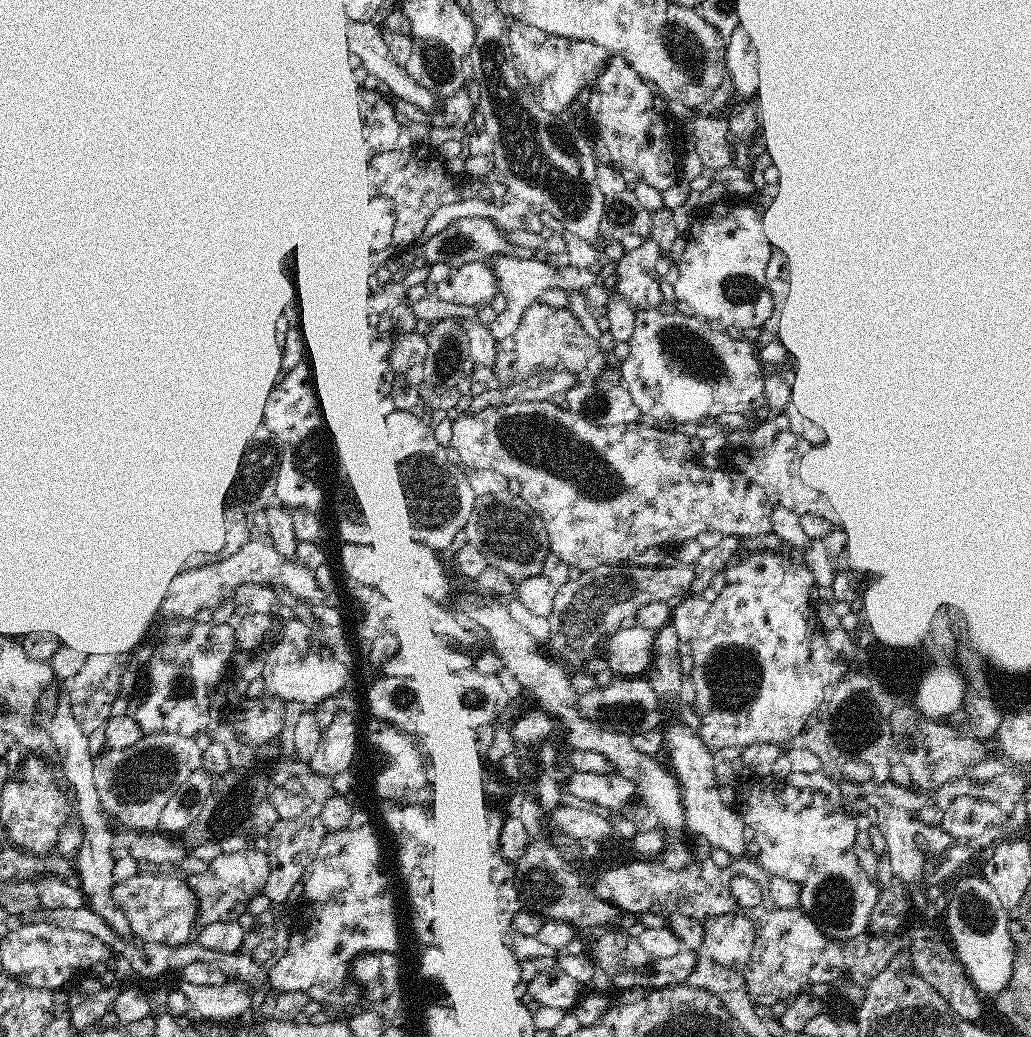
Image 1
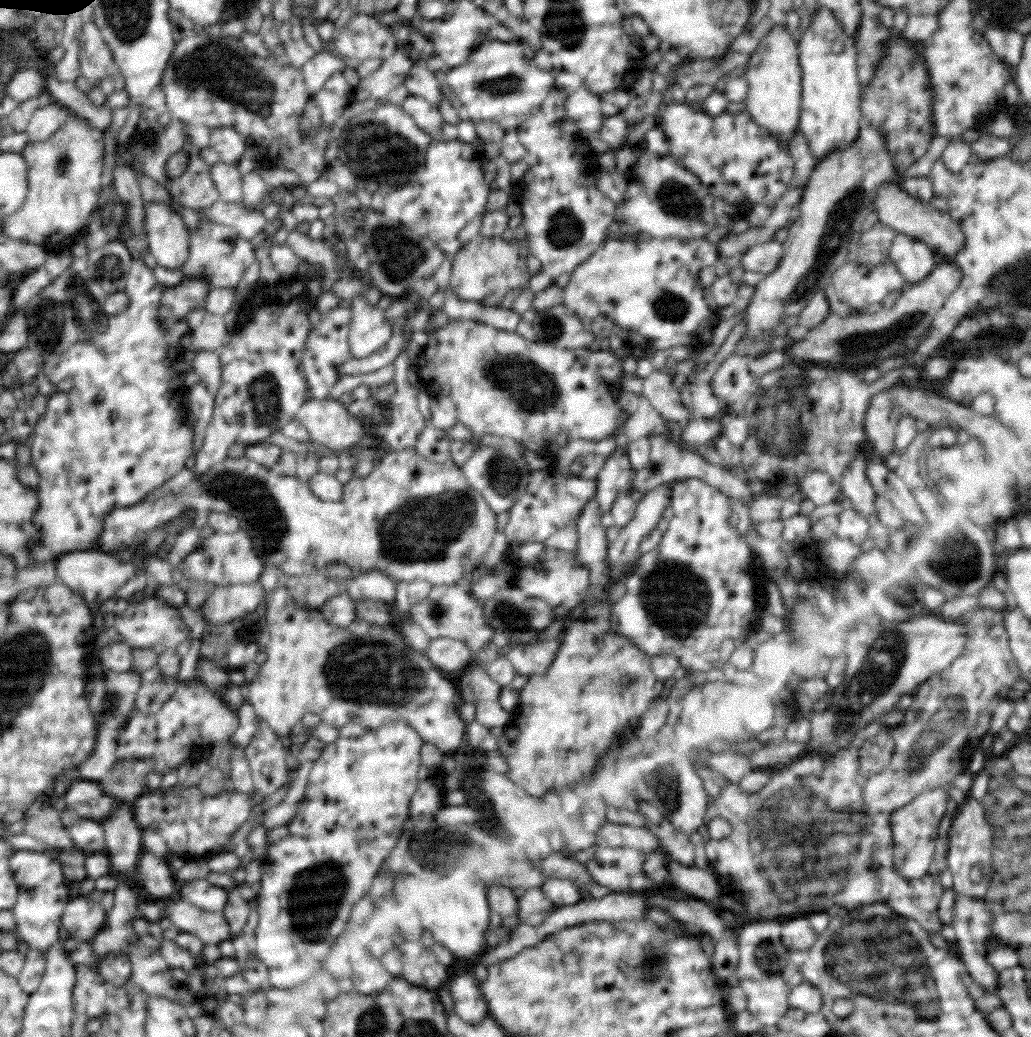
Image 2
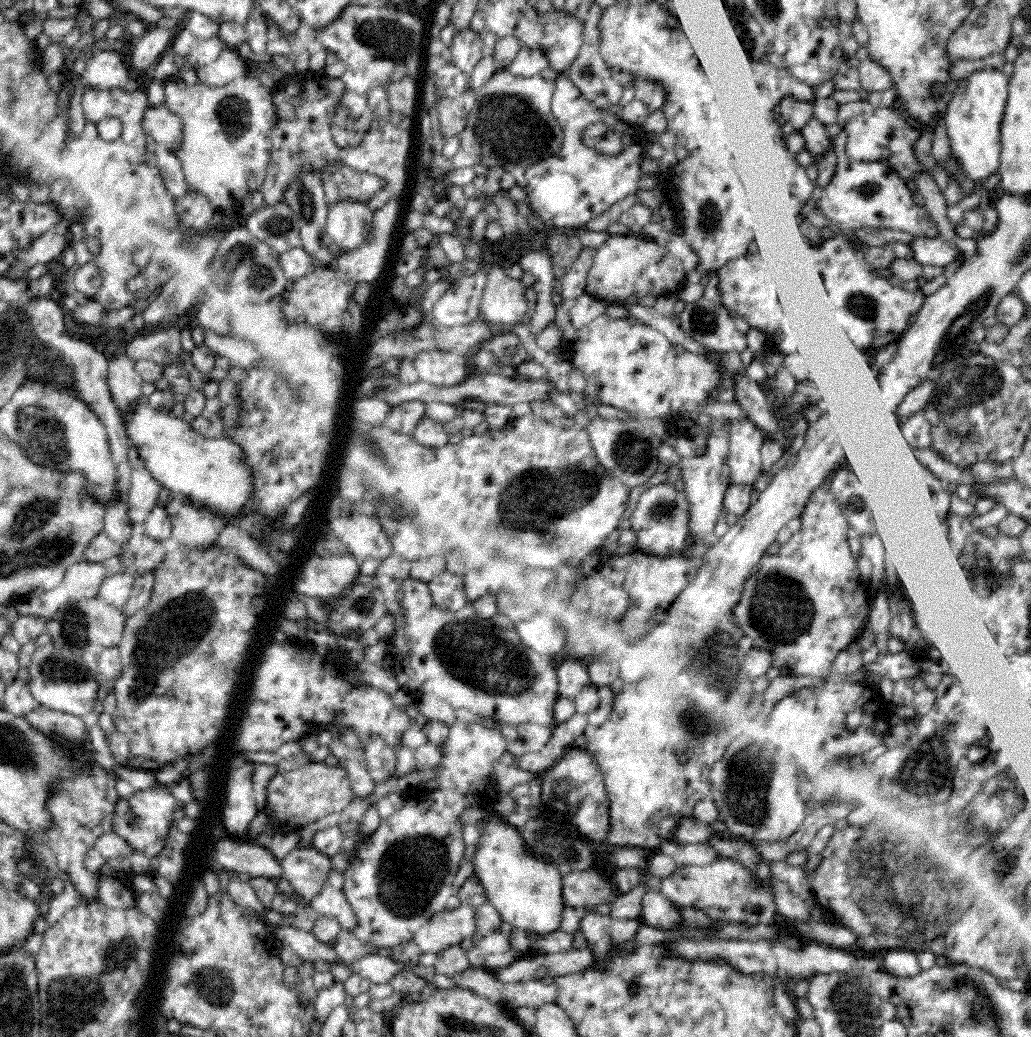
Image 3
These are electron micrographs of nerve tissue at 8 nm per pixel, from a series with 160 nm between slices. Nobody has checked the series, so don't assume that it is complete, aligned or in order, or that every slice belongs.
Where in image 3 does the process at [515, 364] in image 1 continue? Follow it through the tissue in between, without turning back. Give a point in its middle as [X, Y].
[627, 268]

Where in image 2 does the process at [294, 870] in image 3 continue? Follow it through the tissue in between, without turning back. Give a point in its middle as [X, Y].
[201, 892]

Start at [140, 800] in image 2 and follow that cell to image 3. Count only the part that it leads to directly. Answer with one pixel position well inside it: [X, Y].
[302, 797]

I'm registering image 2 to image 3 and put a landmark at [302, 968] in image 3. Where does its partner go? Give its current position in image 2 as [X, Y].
[218, 1007]

